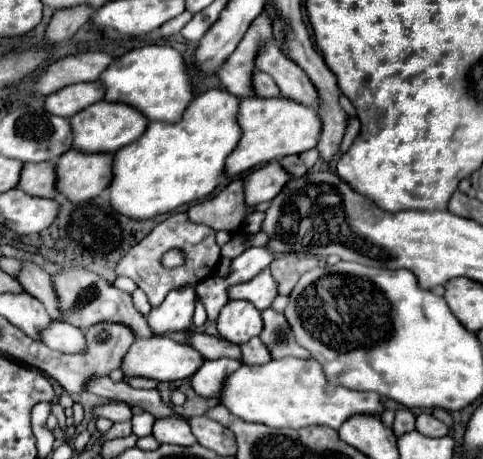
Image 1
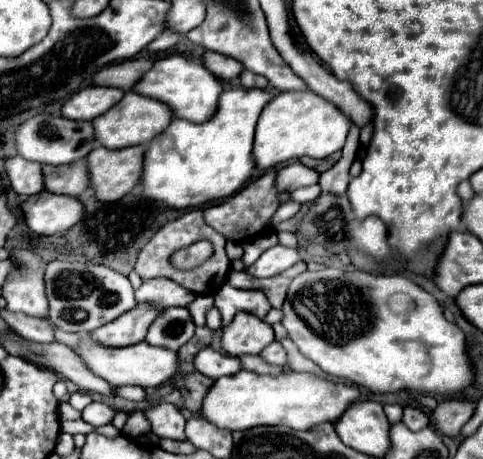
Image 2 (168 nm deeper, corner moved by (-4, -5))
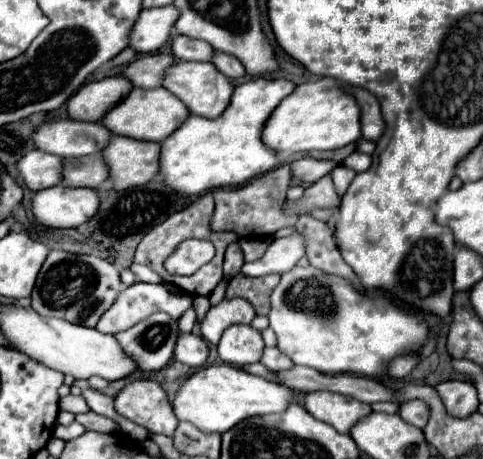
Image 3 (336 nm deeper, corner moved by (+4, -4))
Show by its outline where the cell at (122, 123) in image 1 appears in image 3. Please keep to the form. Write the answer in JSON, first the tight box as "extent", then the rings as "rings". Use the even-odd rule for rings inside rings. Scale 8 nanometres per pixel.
{"extent":[102,88,190,142],"rings":[[[134,88],[118,106],[114,106],[102,120],[102,124],[112,130],[114,134],[122,134],[136,140],[150,140],[150,142],[162,142],[188,118],[190,112],[182,100],[178,100],[174,94],[170,94],[166,88]]]}

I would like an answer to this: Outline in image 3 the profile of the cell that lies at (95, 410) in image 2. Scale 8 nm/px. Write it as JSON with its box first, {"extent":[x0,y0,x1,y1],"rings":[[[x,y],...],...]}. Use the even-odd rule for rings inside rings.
{"extent":[60,394,88,414],"rings":[[[68,394],[64,398],[60,398],[60,410],[64,412],[72,412],[72,414],[82,414],[82,412],[88,412],[88,404],[84,402],[82,396],[74,396],[74,394]]]}

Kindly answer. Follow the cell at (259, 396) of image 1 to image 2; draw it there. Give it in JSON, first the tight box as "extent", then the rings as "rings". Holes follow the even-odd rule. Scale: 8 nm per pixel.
{"extent":[202,371,362,431],"rings":[[[238,371],[230,377],[220,377],[210,387],[202,415],[218,427],[230,431],[244,431],[258,425],[284,425],[296,431],[308,431],[320,423],[336,423],[344,411],[362,399],[362,393],[354,385],[334,383],[314,373],[282,371],[280,375],[256,375],[252,371]]]}

